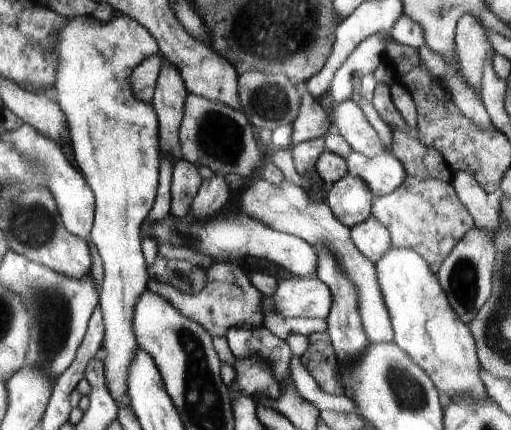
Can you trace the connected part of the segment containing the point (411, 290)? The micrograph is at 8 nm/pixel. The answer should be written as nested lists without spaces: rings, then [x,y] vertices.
[[[393,248],[383,259],[377,262],[378,280],[389,310],[390,320],[394,328],[394,344],[403,350],[419,366],[423,368],[431,381],[450,399],[489,400],[489,390],[482,380],[482,366],[478,358],[477,342],[469,325],[457,316],[453,306],[449,304],[449,295],[442,288],[437,274],[430,269],[425,257],[419,256],[411,248]]]

